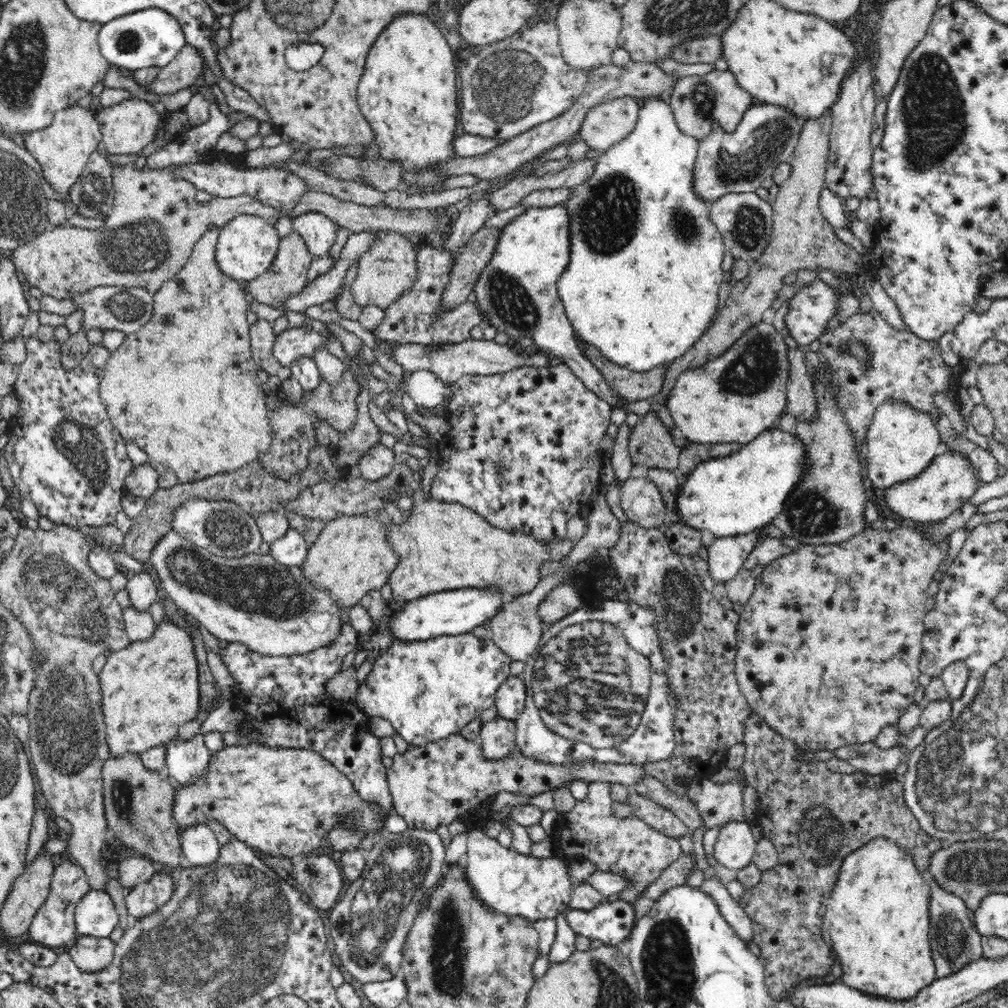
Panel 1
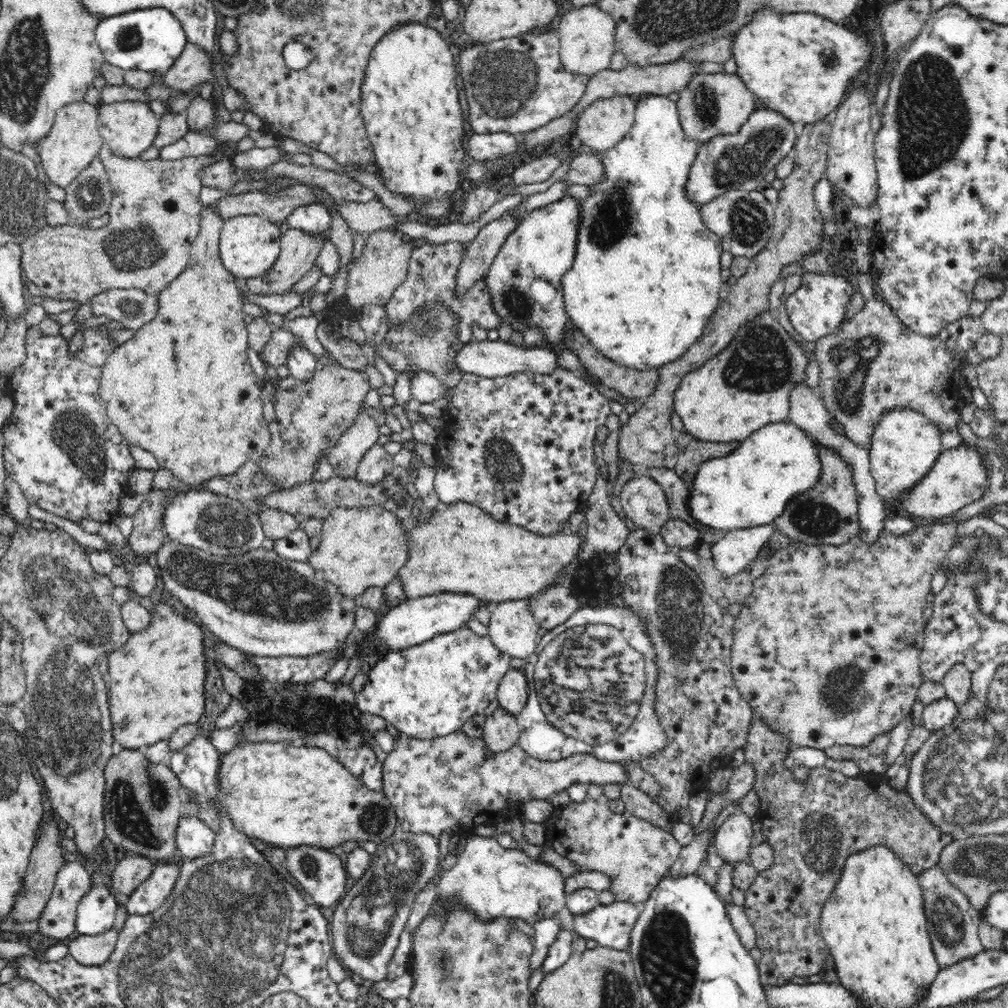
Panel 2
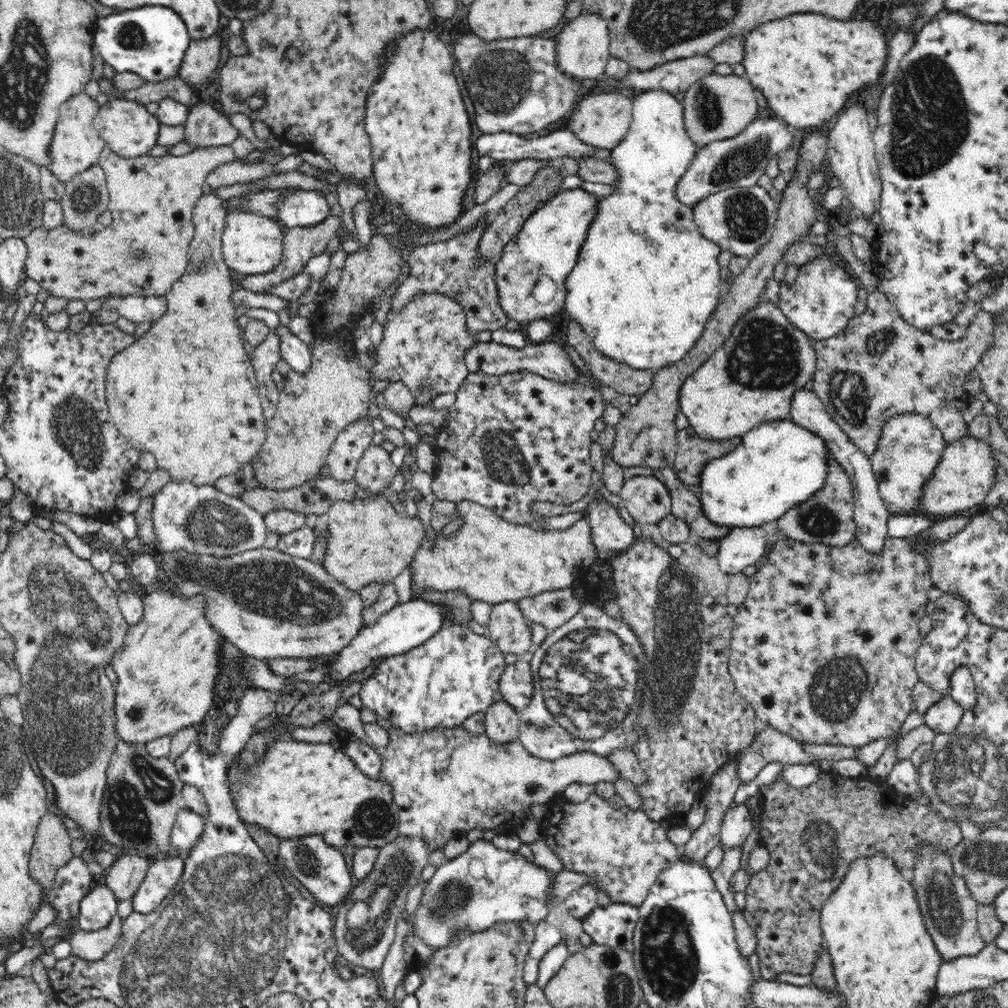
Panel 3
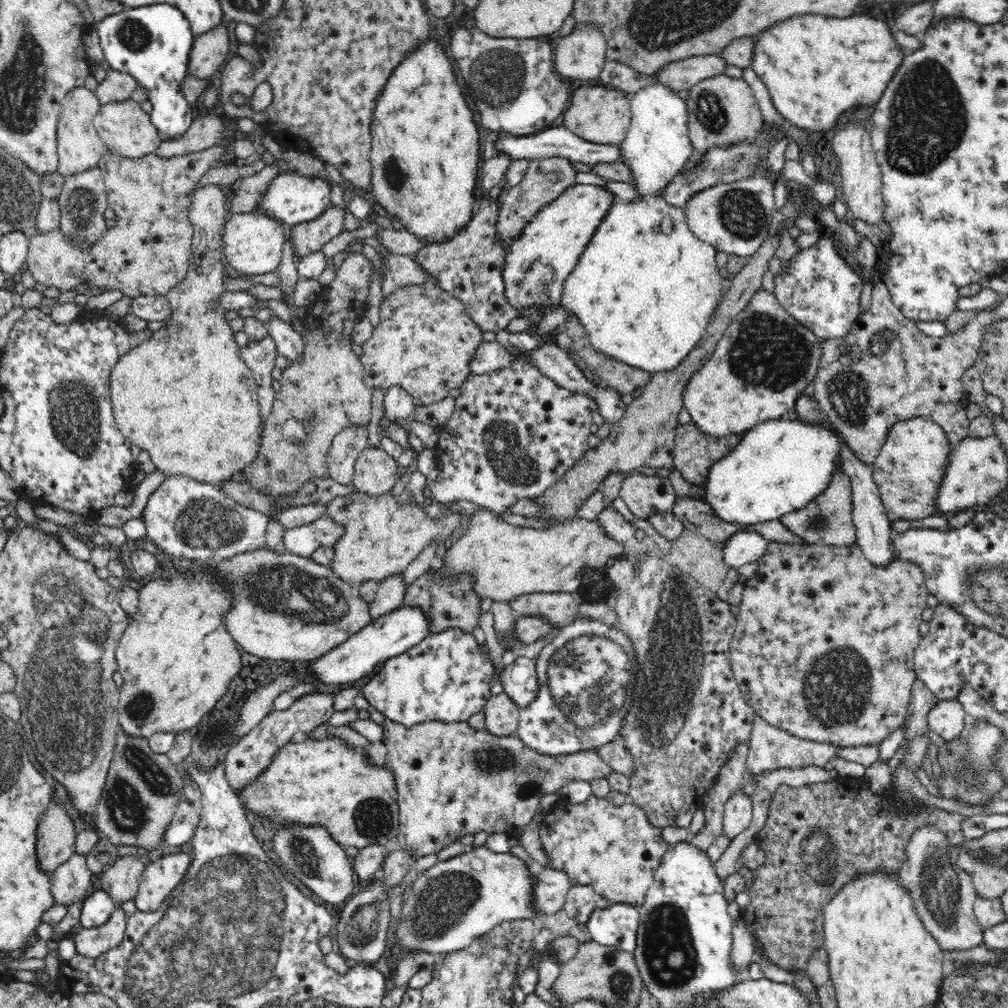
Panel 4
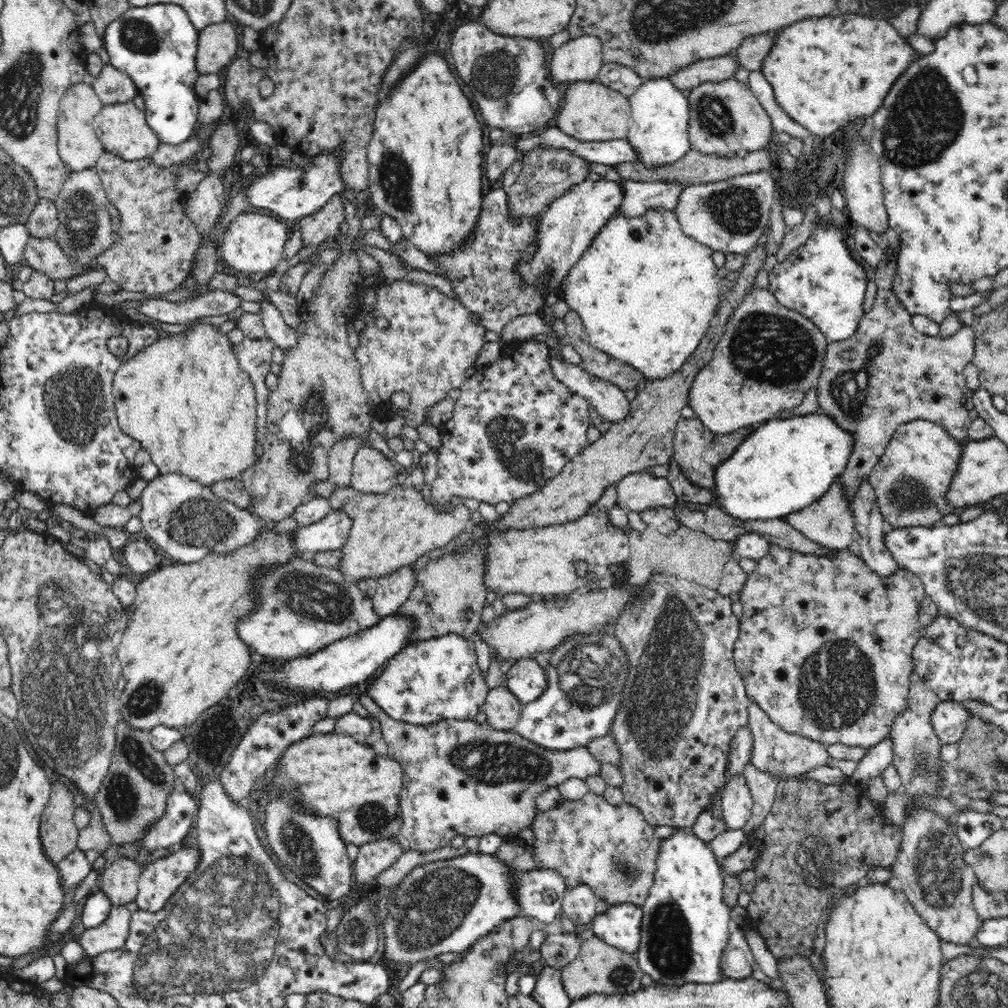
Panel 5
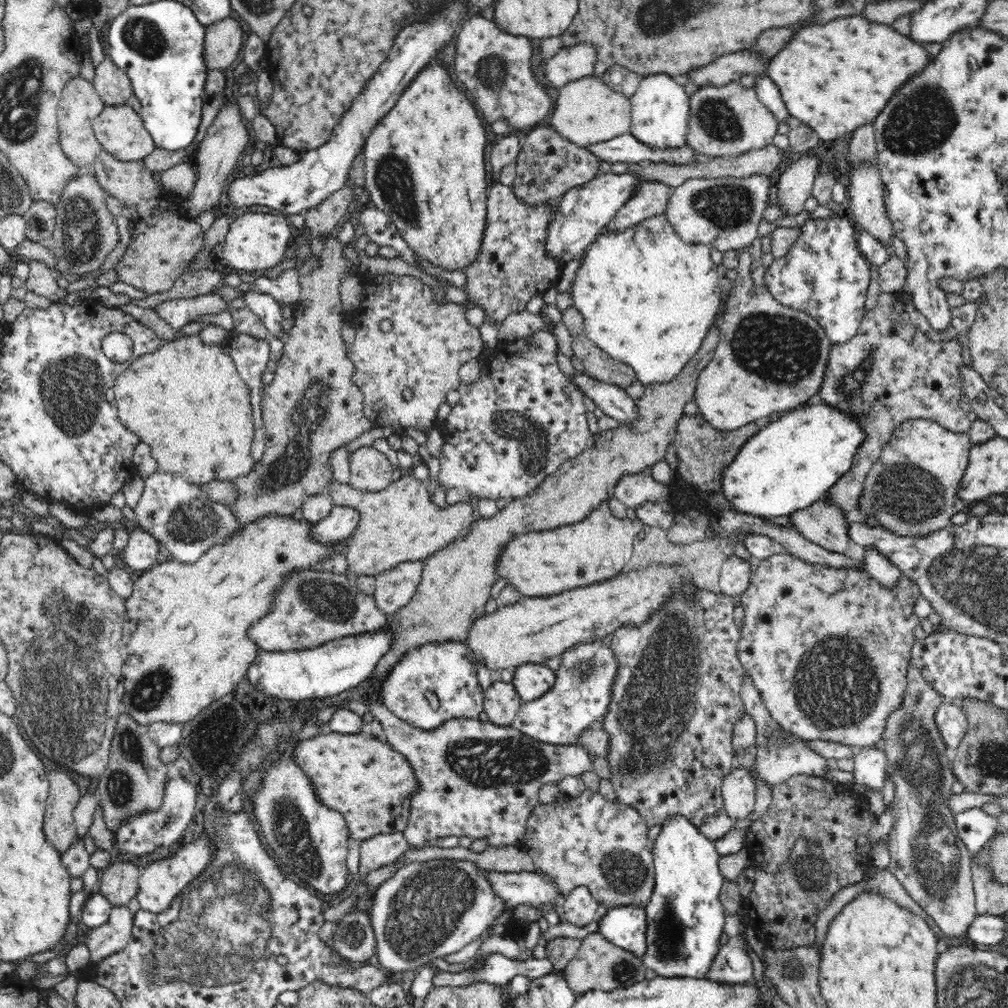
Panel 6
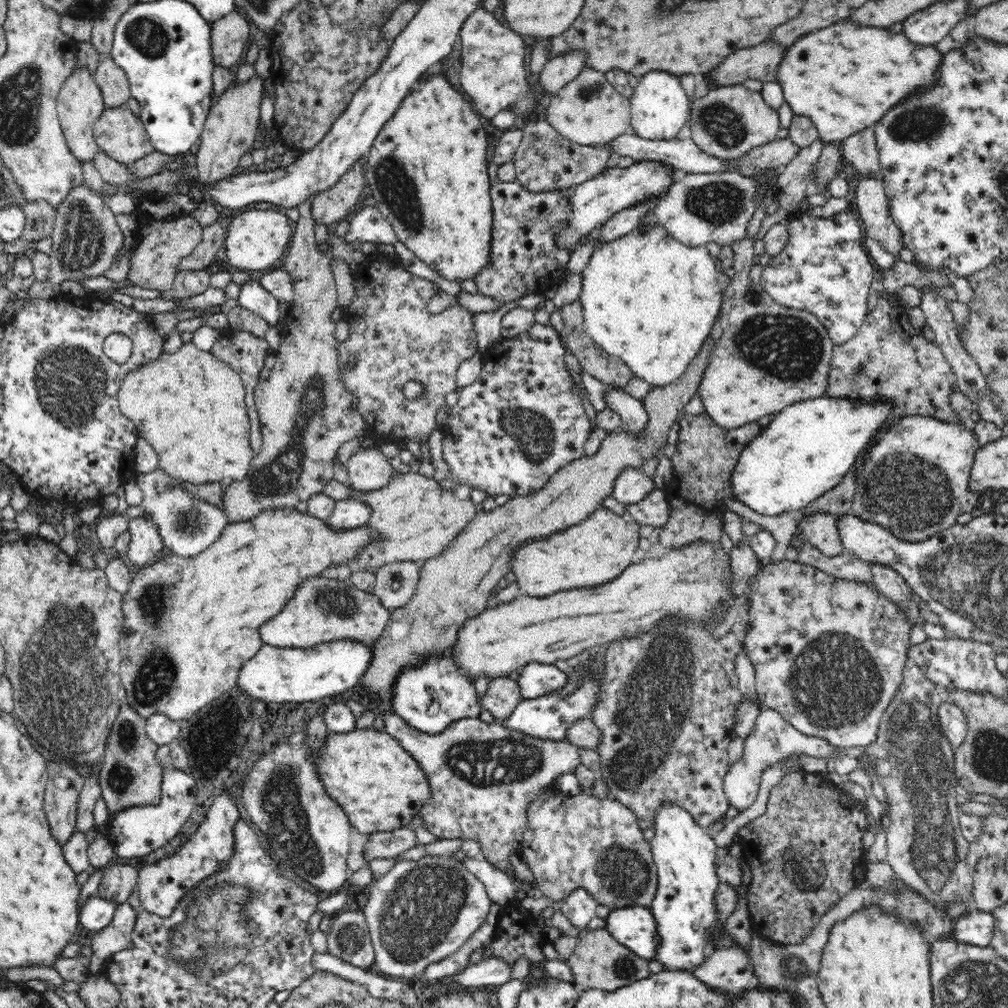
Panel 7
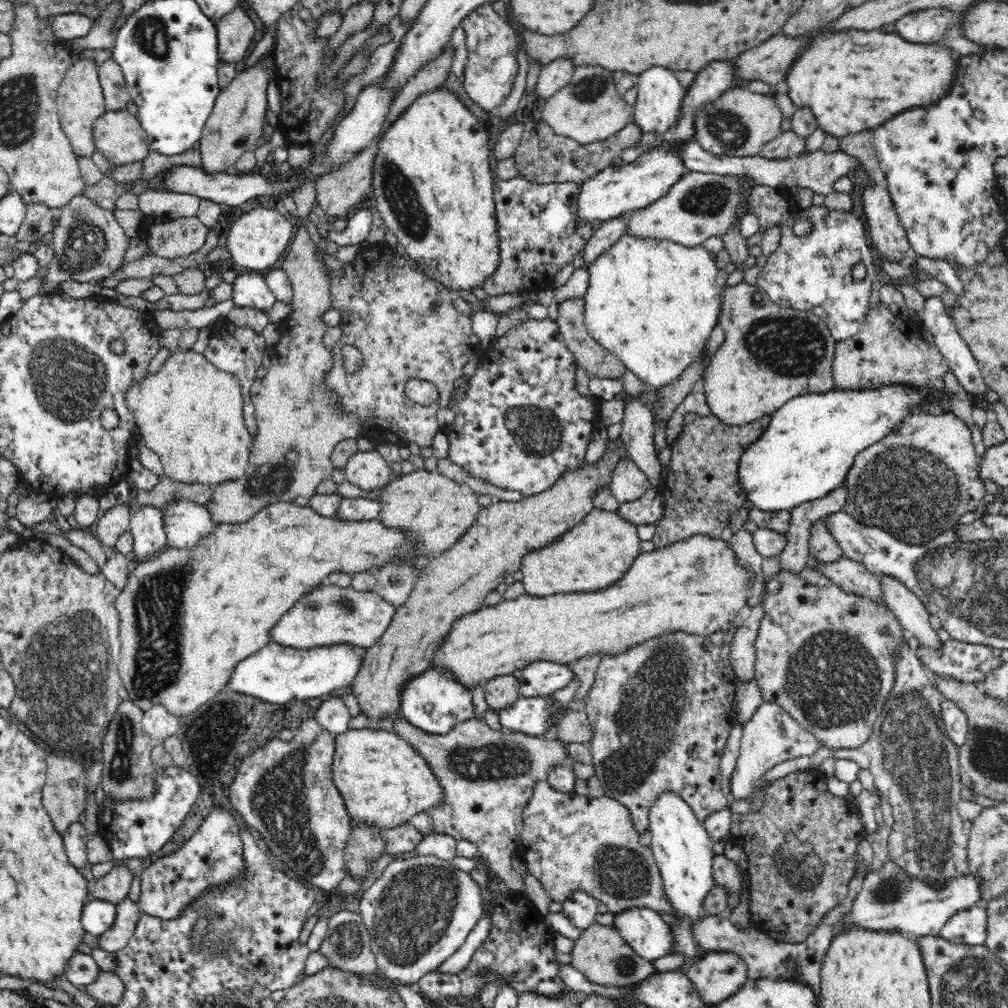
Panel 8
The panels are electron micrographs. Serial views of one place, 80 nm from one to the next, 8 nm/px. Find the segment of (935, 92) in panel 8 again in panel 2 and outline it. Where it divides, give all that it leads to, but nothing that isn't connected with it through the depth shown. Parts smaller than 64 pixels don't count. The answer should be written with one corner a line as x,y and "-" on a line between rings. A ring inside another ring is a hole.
770,7
759,9
750,22
732,32
729,38
736,74
756,95
758,104
781,112
792,122
804,124
814,124
834,114
846,94
846,88
864,77
874,52
869,38
862,36
862,30
848,30
844,23
835,23
814,13
780,14

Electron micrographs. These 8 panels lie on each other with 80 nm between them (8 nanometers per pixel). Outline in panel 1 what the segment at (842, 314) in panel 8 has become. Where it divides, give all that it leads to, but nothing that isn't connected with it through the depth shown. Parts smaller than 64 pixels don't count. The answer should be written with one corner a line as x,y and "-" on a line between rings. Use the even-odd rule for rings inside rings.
816,279
802,286
786,302
785,327
798,346
804,348
825,333
824,326
836,314
838,300
834,289
822,279

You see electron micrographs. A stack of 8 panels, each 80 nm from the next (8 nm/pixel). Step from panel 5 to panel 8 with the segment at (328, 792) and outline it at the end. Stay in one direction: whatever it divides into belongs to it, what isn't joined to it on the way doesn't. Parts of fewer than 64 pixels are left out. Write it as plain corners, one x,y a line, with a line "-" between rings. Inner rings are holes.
378,727
334,734
330,775
351,821
380,831
408,823
414,814
442,804
442,787
424,758
400,735

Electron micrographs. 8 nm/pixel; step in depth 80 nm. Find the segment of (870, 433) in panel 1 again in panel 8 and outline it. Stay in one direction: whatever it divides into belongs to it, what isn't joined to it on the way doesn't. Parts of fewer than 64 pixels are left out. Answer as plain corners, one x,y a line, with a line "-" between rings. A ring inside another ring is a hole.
916,412
905,417
879,442
868,446
854,459
846,478
848,485
846,511
854,520
866,526
878,526
896,540
908,545
924,545
935,536
954,528
966,512
974,512
986,490
979,478
978,456
968,426
951,412
934,415

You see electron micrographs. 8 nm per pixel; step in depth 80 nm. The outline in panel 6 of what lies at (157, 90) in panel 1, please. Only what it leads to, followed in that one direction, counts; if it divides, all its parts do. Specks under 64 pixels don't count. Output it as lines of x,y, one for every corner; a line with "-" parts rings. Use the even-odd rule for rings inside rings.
228,17
224,20
206,25
204,28
204,58
207,71
228,68
234,60
238,60
238,54
244,44
244,32
242,26

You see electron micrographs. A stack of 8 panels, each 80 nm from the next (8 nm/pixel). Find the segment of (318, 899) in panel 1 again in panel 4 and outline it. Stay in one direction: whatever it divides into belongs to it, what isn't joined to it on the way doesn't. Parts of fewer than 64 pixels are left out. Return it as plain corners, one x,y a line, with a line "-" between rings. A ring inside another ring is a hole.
290,825
289,827
278,827
273,841
273,850
281,860
281,867
288,869
294,877
308,887
321,900
331,905
344,903
353,894
355,874
352,859
346,855
345,847
336,843
330,833
324,827
308,825

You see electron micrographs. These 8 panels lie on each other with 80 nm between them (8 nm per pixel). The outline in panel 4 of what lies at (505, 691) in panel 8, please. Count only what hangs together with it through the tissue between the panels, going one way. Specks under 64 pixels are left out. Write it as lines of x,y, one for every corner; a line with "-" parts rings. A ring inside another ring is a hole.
506,693
491,696
483,710
486,729
498,737
516,736
520,722
520,709

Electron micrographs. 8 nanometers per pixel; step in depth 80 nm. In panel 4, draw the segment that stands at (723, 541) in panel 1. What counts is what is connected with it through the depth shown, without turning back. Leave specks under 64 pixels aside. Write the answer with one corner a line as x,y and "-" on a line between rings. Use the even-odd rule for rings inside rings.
736,532
722,549
723,562
729,569
738,570
744,564
758,561
766,554
770,542
759,532

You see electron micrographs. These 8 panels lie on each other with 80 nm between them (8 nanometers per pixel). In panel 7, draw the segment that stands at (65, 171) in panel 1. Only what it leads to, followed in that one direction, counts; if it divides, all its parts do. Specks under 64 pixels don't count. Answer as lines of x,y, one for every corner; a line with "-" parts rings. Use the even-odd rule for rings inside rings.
80,62
77,70
63,82
57,96
57,115
66,139
68,149
80,164
91,162
100,150
98,143
93,135
93,125
96,119
104,112
105,104
102,93
96,85
96,81
90,76
90,72

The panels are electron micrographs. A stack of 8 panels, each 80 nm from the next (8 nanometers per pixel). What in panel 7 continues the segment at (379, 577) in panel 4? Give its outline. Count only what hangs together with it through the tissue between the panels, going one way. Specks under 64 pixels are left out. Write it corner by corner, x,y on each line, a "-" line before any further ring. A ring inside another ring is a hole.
418,473
394,476
381,490
357,492
348,484
333,479
323,493
334,499
358,500
368,506
370,516
366,527
376,533
371,542
358,552
353,568
375,572
391,562
428,560
440,555
468,526
476,516
476,507
471,499
460,500
451,490
440,490
439,482

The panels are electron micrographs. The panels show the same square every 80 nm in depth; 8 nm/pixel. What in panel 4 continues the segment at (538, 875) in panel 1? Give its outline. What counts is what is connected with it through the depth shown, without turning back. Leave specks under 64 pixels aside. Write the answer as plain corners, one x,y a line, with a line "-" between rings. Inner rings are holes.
485,844
468,848
465,853
445,861
438,861
425,874
418,874
414,887
408,890
408,899
402,905
400,924
394,925
396,948
404,953
426,951
434,956
463,950
476,937
491,932
503,922
531,920
538,916
534,905
535,876
528,865
512,853
492,852

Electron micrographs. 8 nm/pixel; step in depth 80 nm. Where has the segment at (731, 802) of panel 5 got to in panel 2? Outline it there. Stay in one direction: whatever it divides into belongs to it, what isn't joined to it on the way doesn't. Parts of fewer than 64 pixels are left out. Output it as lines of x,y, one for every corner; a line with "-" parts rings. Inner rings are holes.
737,811
720,826
714,837
713,851
722,857
722,862
730,866
748,862
754,820

